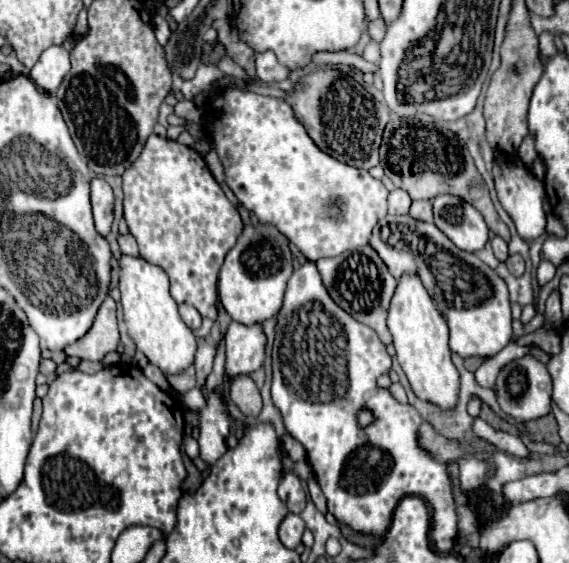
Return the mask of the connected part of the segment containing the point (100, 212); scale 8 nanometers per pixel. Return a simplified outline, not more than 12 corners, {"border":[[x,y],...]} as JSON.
{"border":[[92,178],[96,230],[110,234],[114,194],[104,178]]}

